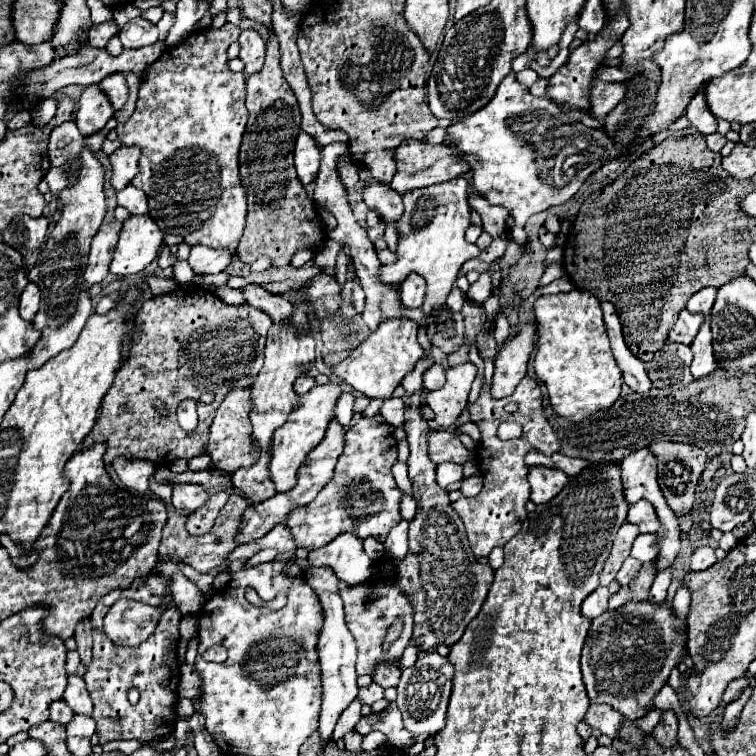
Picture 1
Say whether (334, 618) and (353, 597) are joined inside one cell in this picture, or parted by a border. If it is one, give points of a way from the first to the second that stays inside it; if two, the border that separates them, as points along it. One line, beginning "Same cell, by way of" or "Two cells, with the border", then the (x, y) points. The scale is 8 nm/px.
Two cells, with the border (340, 582), (339, 591), (345, 608), (348, 630), (354, 636), (358, 647), (355, 665), (358, 676)

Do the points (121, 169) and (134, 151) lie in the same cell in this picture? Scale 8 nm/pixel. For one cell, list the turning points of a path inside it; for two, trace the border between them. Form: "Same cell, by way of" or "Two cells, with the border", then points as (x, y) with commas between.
Same cell, by way of (121, 163)

